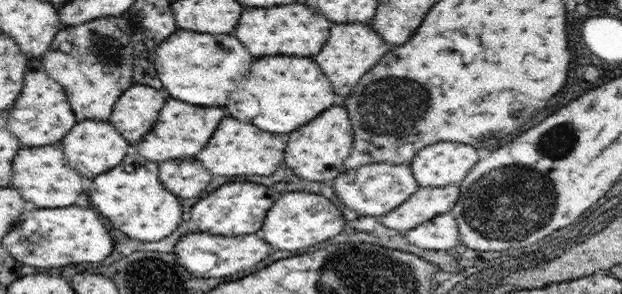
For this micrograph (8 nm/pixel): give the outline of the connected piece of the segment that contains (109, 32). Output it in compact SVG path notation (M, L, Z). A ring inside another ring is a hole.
M99 18L99 20L91 20L79 26L71 26L67 30L61 30L55 35L51 46L47 52L41 57L43 66L49 72L51 78L55 78L63 88L65 94L69 98L69 104L75 112L77 122L91 118L91 120L109 120L111 116L111 108L117 102L117 98L133 84L133 48L131 48L131 40L123 30L119 30L119 26L115 24L115 18Z

